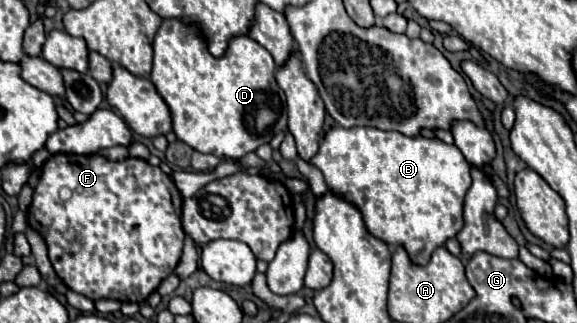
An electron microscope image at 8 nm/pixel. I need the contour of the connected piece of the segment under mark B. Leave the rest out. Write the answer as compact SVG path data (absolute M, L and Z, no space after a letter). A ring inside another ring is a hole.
M335 126L325 134L319 152L309 160L309 164L323 172L329 190L353 202L361 210L373 236L393 246L405 246L415 264L427 264L433 250L443 246L445 240L455 238L463 226L463 198L471 186L471 166L457 146L445 144L439 138L403 136L401 132L383 132L379 128Z

